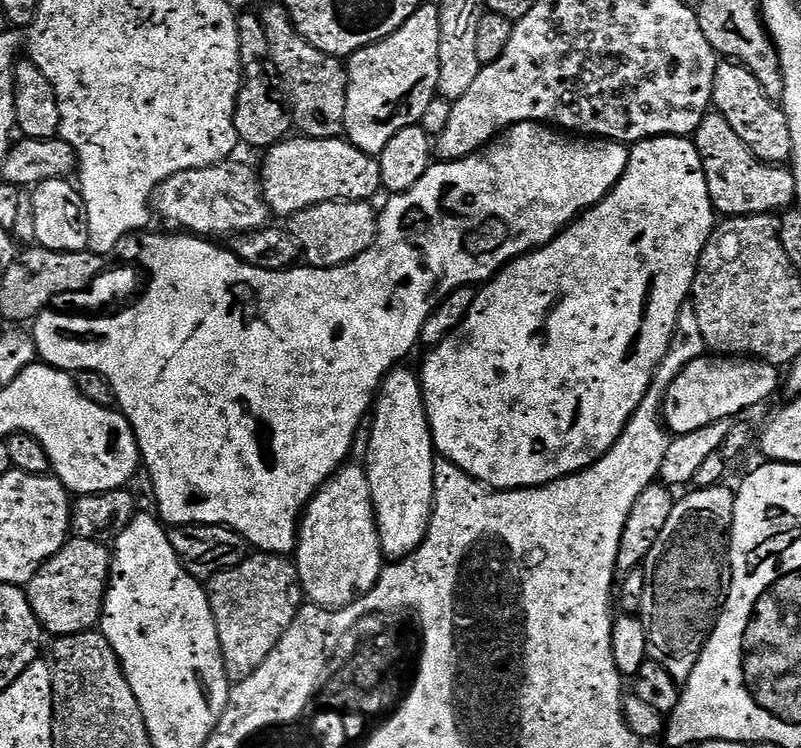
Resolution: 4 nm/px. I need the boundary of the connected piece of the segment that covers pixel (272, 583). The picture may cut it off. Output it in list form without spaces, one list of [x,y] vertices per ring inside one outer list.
[[[261,551],[249,554],[238,566],[222,570],[206,582],[229,681],[242,681],[254,674],[286,634],[298,609],[297,602],[292,601],[292,588],[300,588],[295,563],[287,555]]]

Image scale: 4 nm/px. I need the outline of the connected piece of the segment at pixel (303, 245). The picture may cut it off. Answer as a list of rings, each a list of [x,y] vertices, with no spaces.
[[[331,200],[287,217],[286,231],[296,239],[301,257],[314,268],[336,268],[366,251],[376,237],[377,209],[362,200]]]

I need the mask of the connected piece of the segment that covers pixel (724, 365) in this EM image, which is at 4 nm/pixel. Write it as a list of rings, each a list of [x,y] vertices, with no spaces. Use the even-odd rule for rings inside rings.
[[[705,354],[690,362],[674,378],[664,396],[662,415],[664,427],[669,433],[681,436],[694,430],[702,430],[702,426],[710,426],[710,422],[732,420],[739,412],[748,412],[768,400],[782,384],[782,374],[777,365],[764,360],[753,360],[749,357],[721,356]]]

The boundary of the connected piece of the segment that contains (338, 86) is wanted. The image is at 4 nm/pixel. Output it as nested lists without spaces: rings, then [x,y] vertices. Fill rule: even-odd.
[[[283,3],[268,4],[258,12],[266,30],[268,59],[288,101],[295,127],[310,140],[338,140],[344,136],[348,73],[339,56],[322,54],[298,34]]]

